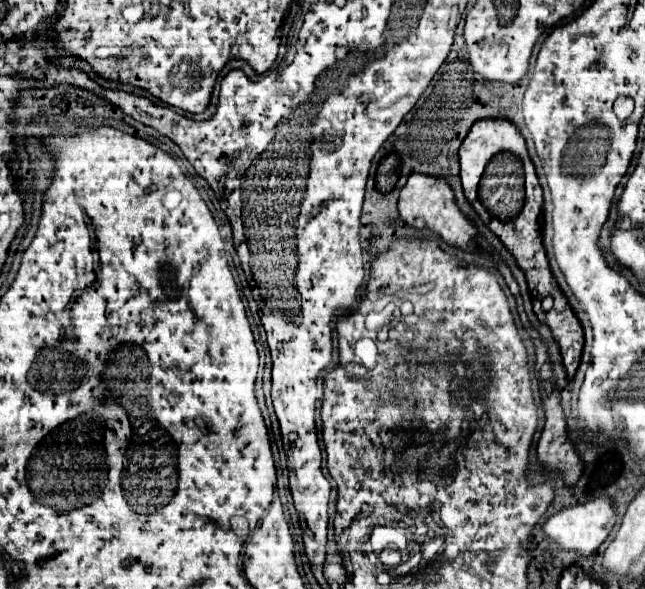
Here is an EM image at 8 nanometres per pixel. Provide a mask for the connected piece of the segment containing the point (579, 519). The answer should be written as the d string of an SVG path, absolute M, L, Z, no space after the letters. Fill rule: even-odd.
M598 498L598 500L590 500L582 506L574 506L574 508L564 508L560 512L556 512L546 524L544 524L544 534L546 538L558 546L560 550L572 550L584 558L592 556L598 546L608 538L612 526L616 522L616 514L612 510L612 504L606 498Z

